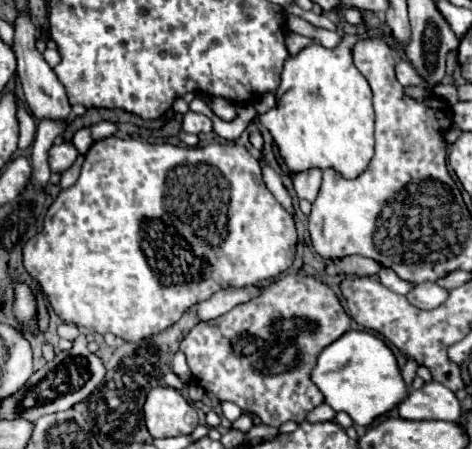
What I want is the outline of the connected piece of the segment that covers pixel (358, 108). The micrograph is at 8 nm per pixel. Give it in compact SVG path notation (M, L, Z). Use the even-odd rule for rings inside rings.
M367 29L359 34L342 36L336 48L324 48L318 42L308 44L302 48L298 54L288 56L284 62L284 72L282 72L282 84L276 92L278 104L258 116L260 124L264 124L274 142L280 148L280 154L288 168L292 172L304 172L310 168L334 168L346 178L356 178L366 170L366 166L372 160L374 154L374 110L372 110L372 90L362 76L362 72L354 66L352 60L352 48L359 39L383 36L380 29Z

